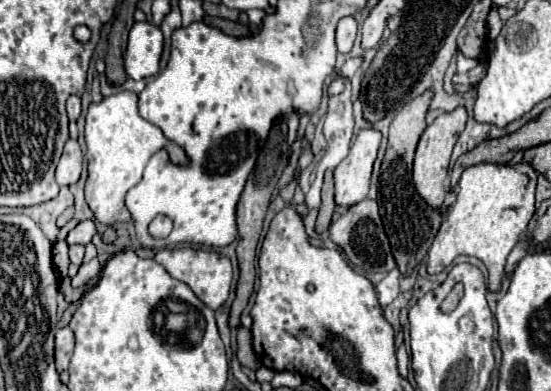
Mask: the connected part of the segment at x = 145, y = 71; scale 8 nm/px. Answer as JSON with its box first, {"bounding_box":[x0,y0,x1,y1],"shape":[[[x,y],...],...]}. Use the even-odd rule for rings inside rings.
{"bounding_box":[124,21,163,81],"shape":[[[143,21],[135,23],[129,31],[124,53],[125,72],[139,81],[159,73],[159,61],[163,53],[163,33],[157,25]]]}

